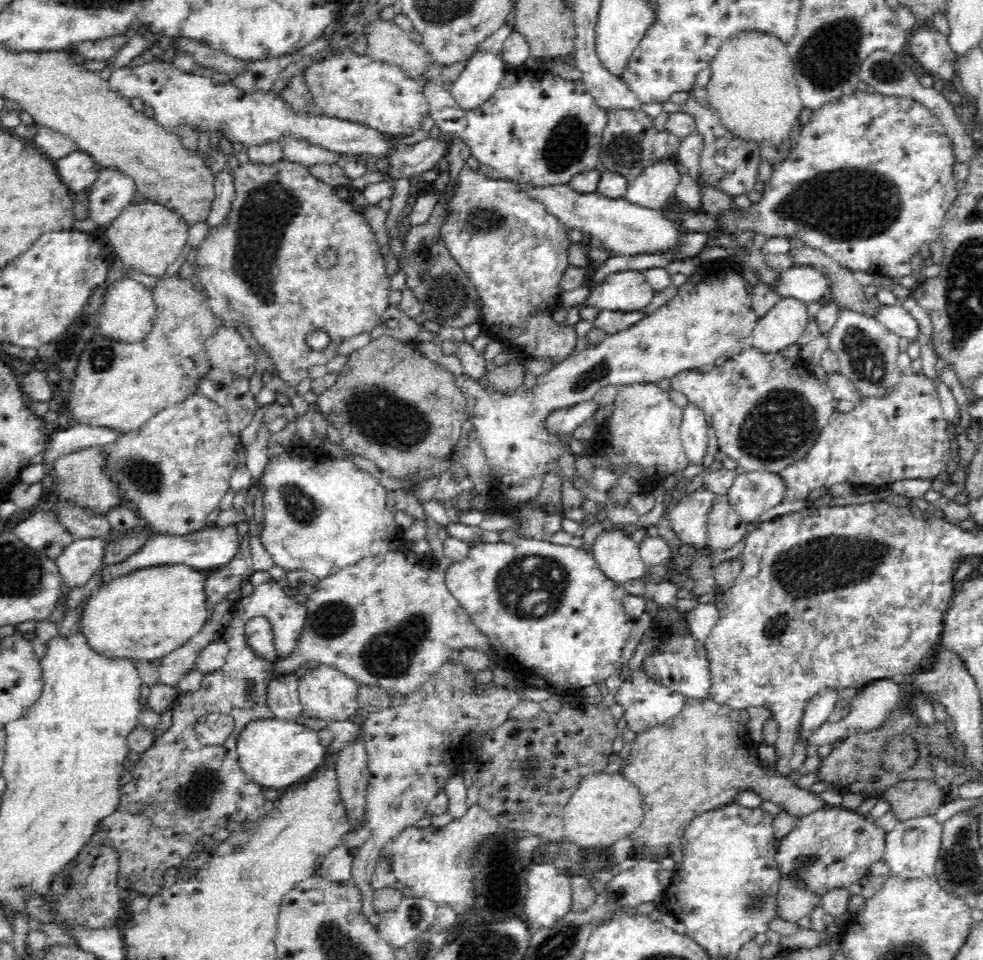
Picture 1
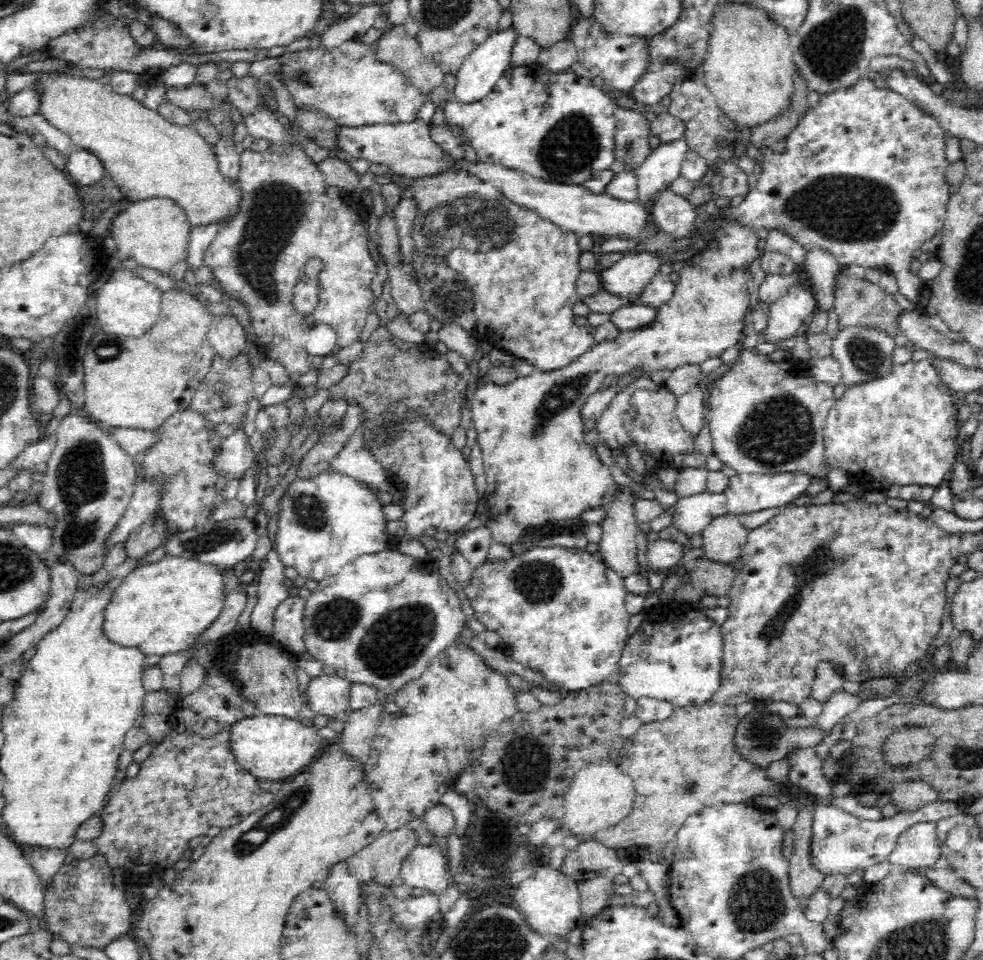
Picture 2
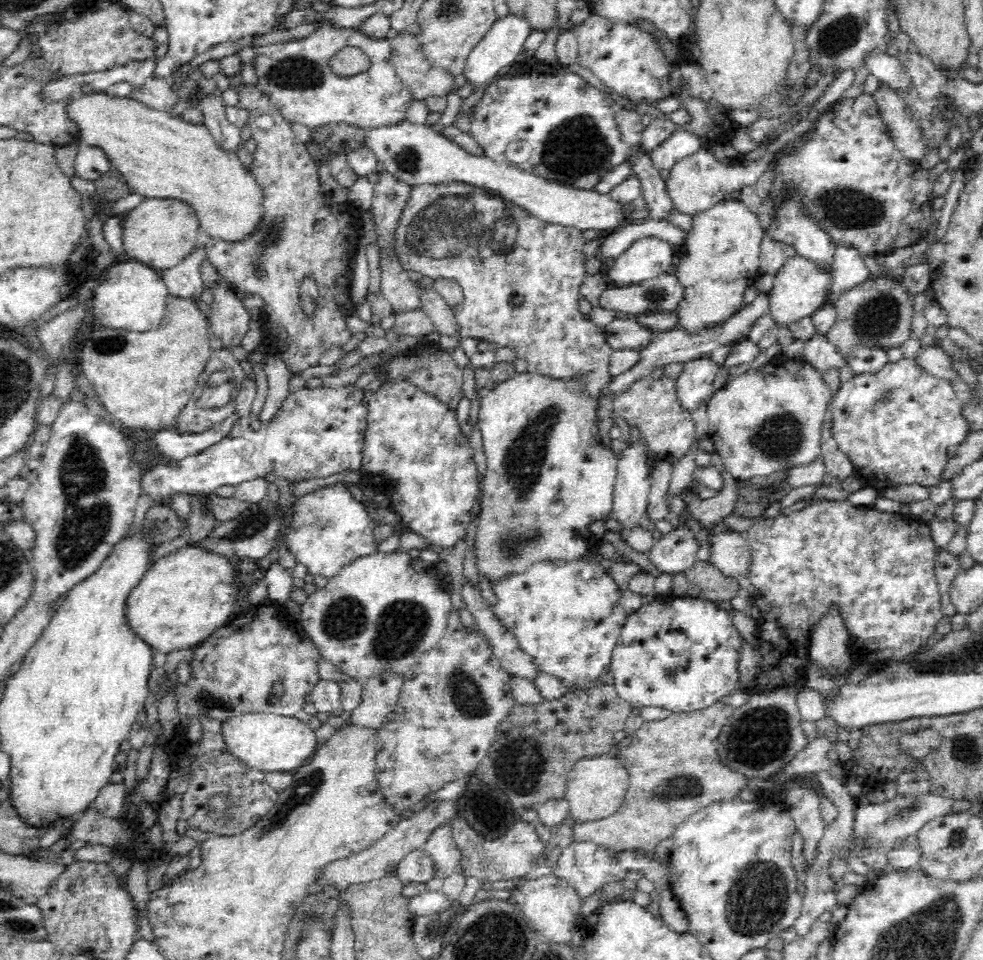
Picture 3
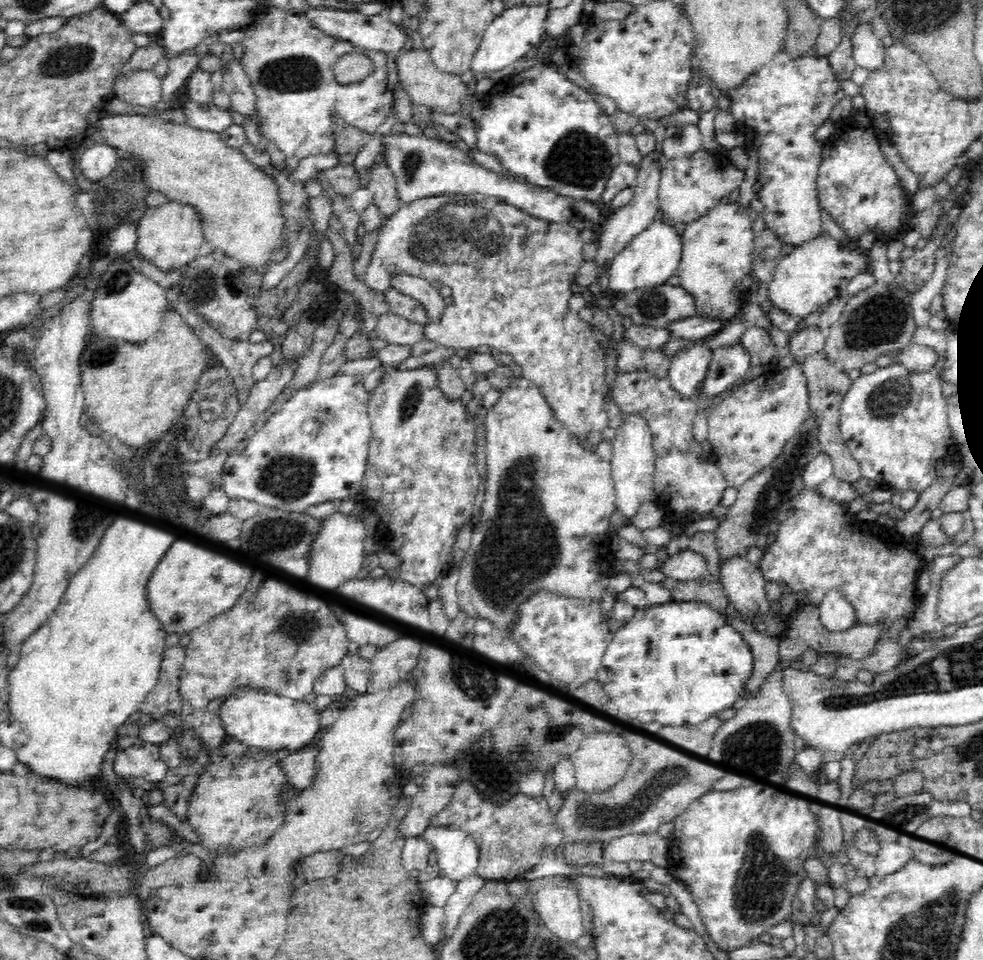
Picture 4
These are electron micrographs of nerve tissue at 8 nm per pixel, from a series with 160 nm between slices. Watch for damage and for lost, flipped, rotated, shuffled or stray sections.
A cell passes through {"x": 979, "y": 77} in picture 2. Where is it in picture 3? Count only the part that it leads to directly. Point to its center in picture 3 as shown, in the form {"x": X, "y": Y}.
{"x": 975, "y": 6}

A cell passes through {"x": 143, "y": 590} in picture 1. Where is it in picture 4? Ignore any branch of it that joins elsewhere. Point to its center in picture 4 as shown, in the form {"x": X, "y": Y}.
{"x": 185, "y": 591}

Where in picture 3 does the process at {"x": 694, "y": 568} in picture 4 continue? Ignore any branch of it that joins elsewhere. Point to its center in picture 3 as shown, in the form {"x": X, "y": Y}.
{"x": 677, "y": 552}

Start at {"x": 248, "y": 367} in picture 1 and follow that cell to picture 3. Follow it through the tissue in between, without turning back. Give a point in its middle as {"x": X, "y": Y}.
{"x": 229, "y": 321}

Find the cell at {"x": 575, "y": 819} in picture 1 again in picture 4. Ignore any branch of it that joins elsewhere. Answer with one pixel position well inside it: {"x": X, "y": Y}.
{"x": 602, "y": 759}

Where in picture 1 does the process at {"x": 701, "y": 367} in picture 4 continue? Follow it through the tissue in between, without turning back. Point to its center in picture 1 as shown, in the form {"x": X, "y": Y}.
{"x": 694, "y": 421}

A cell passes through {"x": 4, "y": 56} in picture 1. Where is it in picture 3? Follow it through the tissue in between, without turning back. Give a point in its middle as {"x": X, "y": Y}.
{"x": 162, "y": 156}

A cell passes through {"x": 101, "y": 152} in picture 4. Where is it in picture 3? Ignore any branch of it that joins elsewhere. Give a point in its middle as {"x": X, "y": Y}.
{"x": 91, "y": 163}

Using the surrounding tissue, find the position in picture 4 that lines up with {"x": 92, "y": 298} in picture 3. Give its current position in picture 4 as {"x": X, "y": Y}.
{"x": 87, "y": 311}

